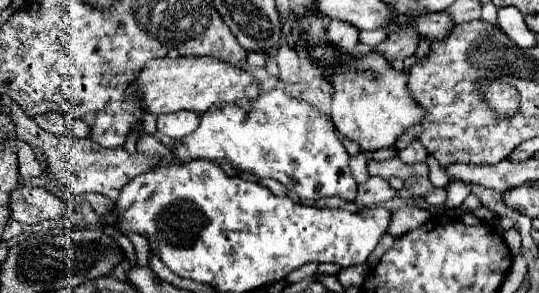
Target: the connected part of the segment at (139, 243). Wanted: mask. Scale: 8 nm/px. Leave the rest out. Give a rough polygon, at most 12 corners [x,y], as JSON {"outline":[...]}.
{"outline":[[127,231],[125,235],[135,247],[137,257],[151,255],[149,243],[143,235],[135,231]]}

